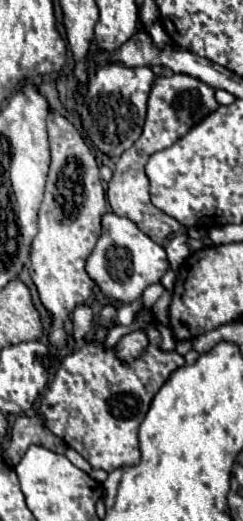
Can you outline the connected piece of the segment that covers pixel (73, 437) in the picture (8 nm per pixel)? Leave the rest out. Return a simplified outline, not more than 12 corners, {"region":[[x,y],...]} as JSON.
{"region":[[89,337],[39,401],[45,427],[111,473],[139,463],[137,429],[173,369]]}

